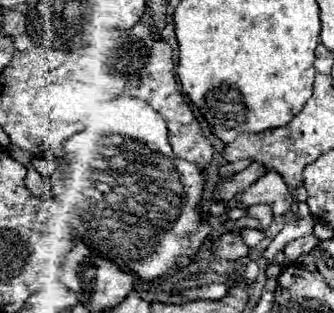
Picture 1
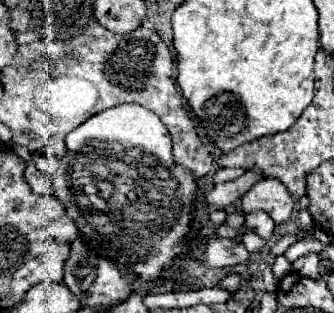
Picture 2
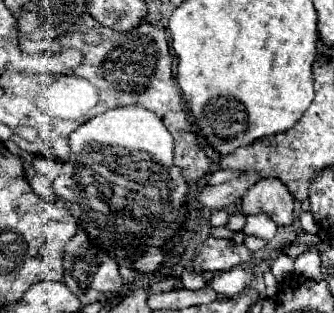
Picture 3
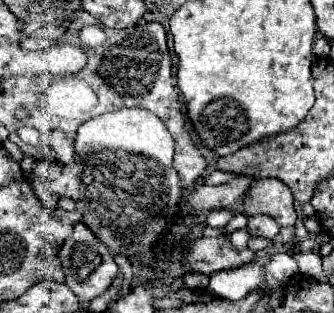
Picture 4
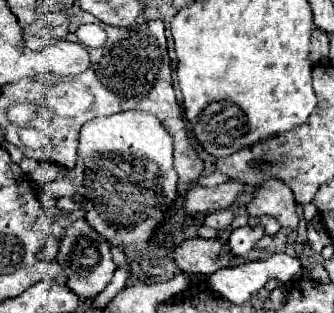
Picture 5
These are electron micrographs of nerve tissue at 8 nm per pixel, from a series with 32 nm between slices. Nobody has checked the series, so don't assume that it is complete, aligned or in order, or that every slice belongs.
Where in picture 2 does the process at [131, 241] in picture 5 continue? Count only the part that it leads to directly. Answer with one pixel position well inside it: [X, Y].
[119, 183]

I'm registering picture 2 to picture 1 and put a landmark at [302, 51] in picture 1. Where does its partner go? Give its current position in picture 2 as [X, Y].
[302, 56]

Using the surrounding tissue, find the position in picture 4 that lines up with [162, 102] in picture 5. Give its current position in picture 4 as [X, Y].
[162, 102]

